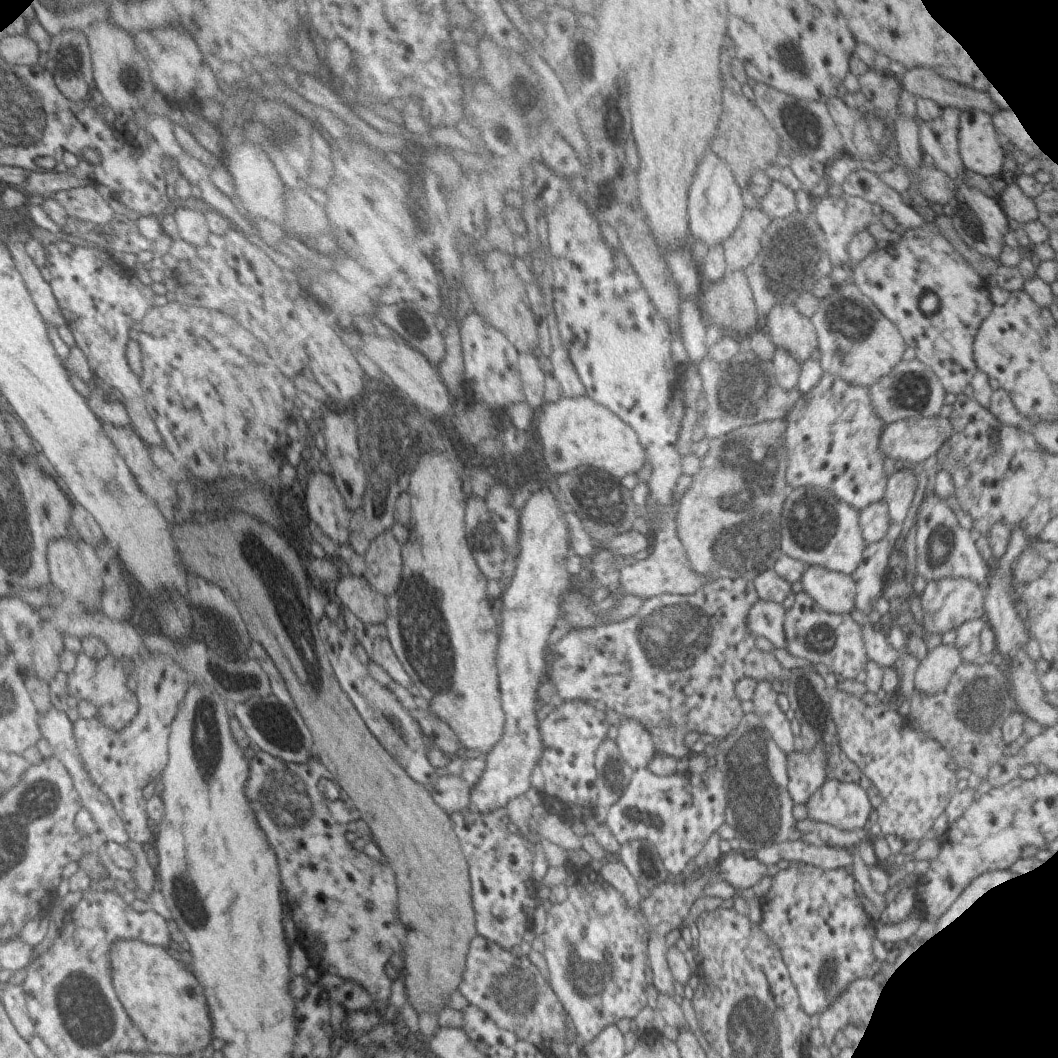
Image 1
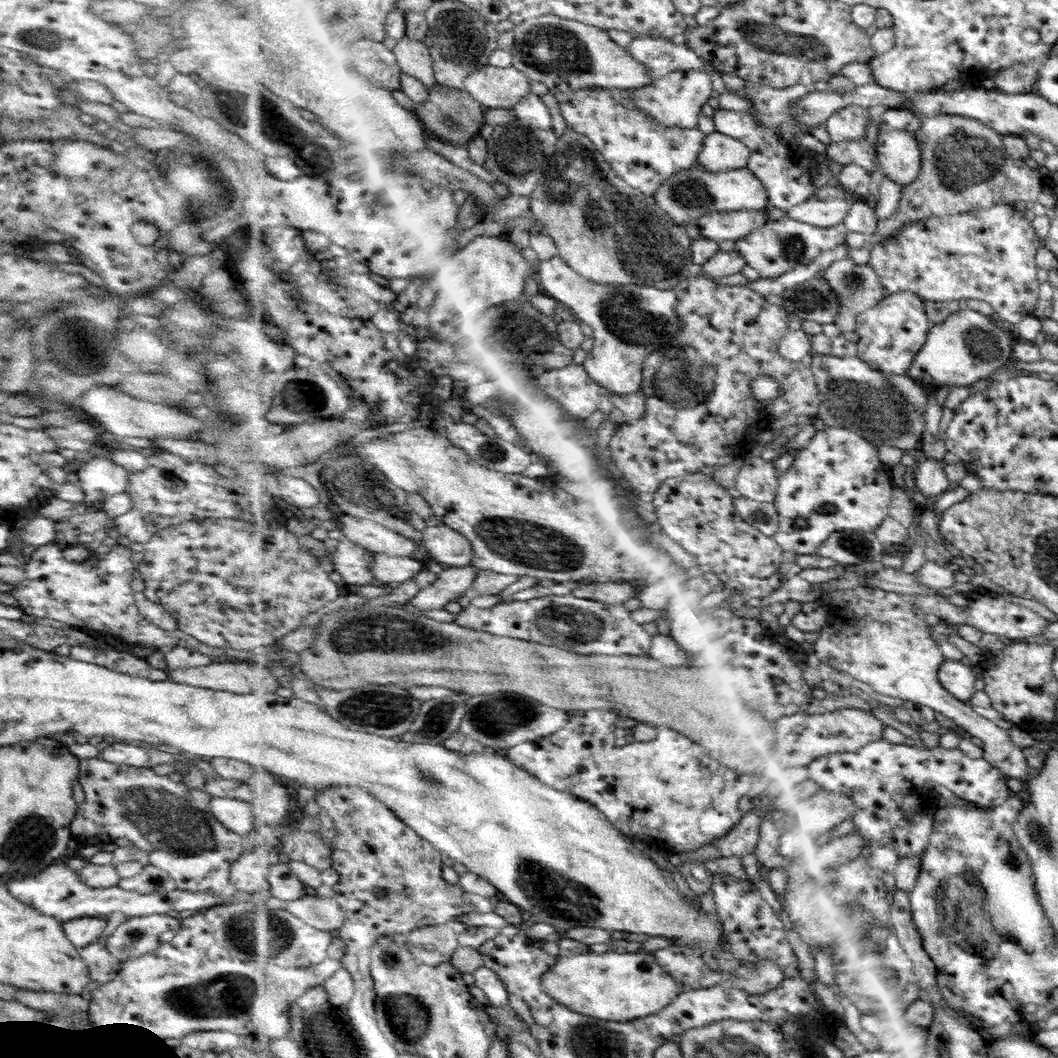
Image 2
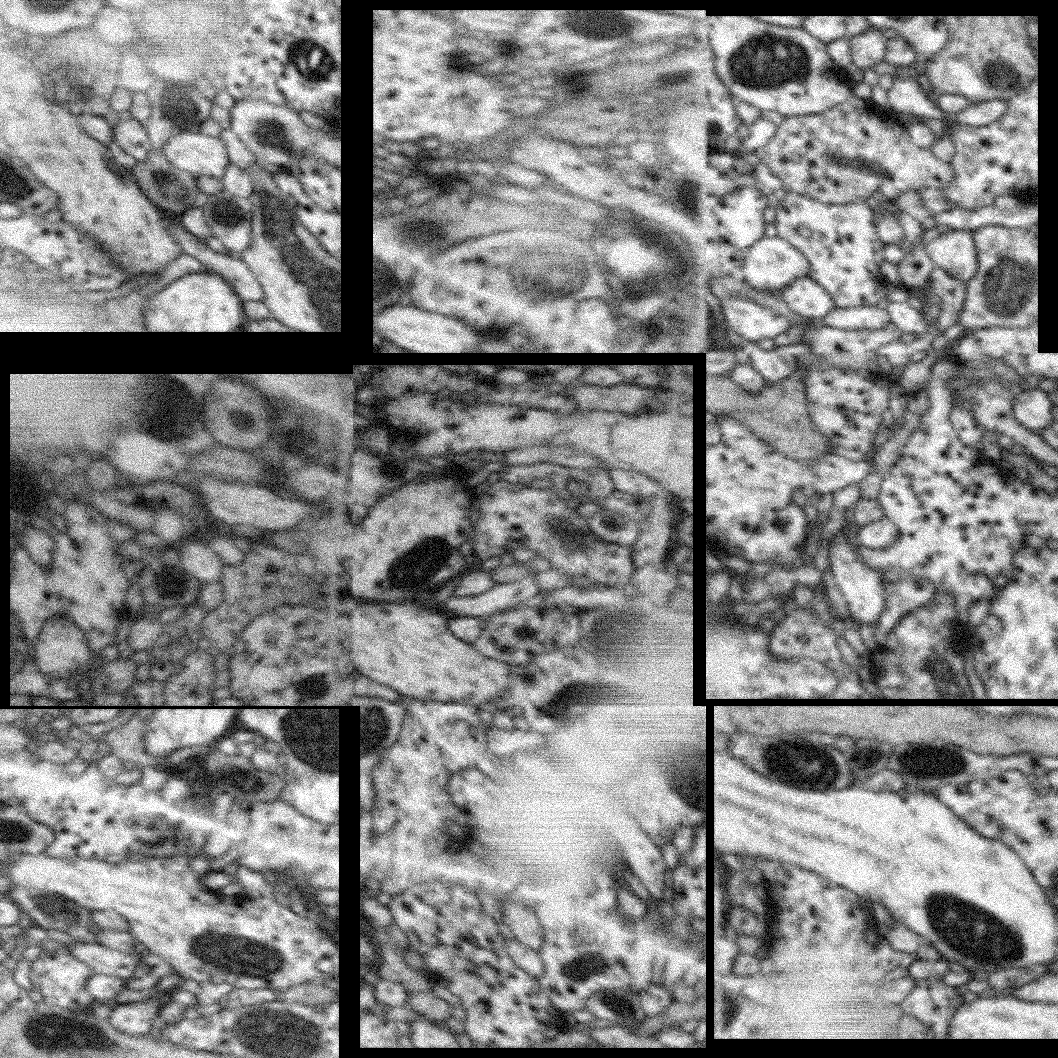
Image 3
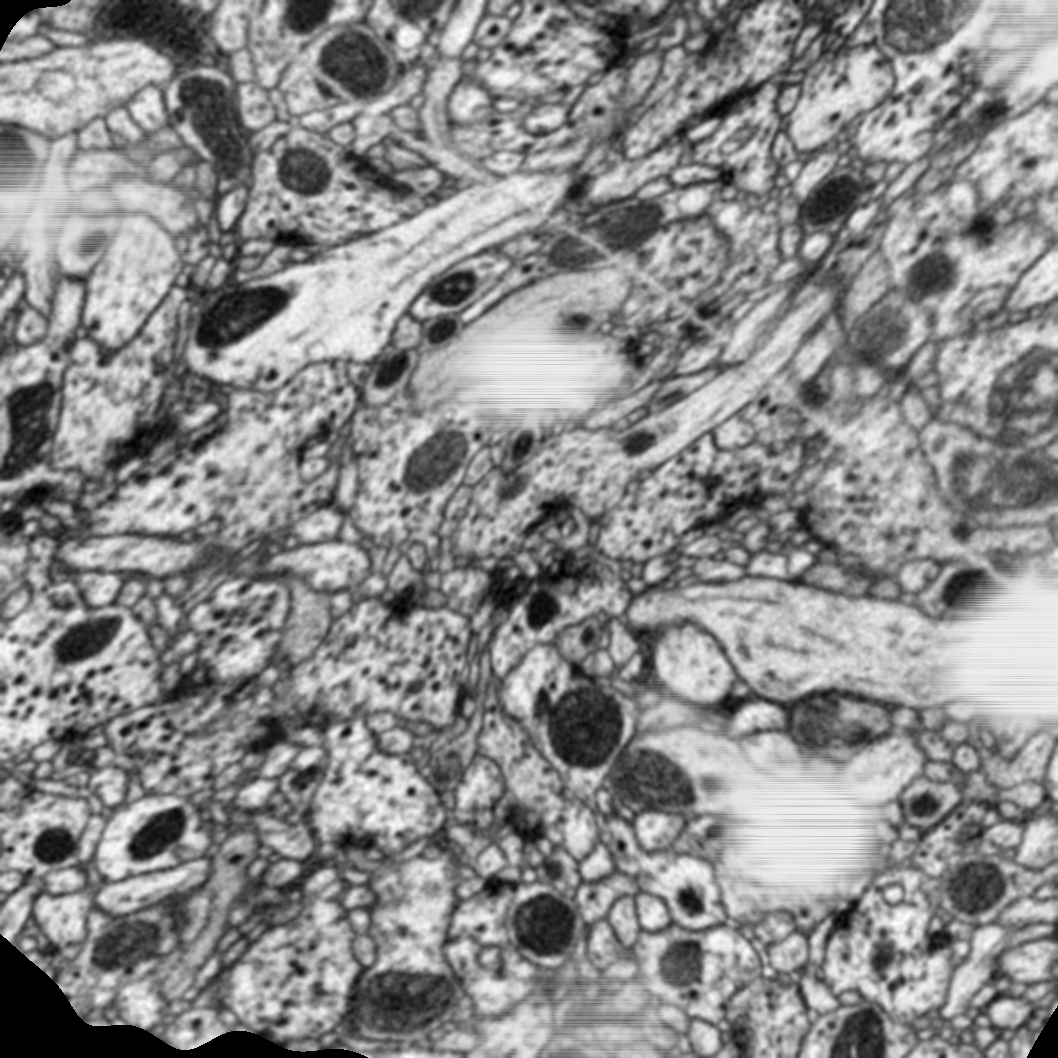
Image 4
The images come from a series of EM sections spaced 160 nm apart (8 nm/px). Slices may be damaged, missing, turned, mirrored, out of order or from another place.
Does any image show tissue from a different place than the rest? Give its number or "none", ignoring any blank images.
none

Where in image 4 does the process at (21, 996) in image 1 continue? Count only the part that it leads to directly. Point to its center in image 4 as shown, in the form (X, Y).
(98, 169)

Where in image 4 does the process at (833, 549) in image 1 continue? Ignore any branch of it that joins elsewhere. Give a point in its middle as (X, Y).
(651, 913)

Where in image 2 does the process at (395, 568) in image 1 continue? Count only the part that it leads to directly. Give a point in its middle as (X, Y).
(451, 549)

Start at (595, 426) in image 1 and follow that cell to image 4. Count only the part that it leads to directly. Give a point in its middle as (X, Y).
(688, 664)

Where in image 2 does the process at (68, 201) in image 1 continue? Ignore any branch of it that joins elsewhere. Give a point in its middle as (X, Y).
(38, 531)

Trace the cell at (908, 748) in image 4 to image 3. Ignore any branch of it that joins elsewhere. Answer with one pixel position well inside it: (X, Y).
(200, 155)

